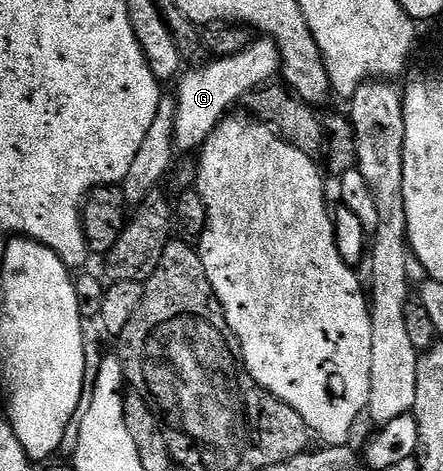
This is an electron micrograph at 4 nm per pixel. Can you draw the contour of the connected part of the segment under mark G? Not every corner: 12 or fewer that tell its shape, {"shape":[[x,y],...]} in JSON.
{"shape":[[264,37],[186,70],[173,146],[193,153],[281,69]]}

